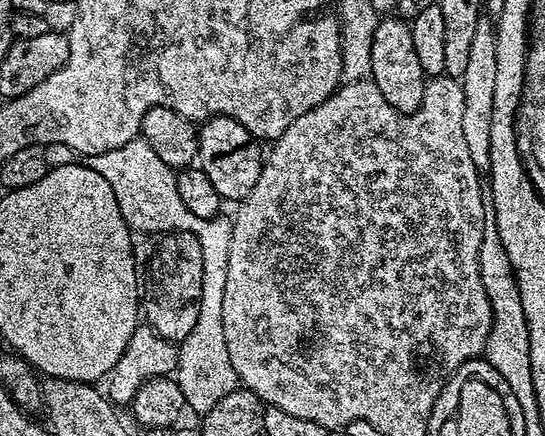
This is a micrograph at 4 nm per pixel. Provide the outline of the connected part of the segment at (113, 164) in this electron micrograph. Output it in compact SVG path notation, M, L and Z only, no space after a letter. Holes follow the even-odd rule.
M135 138L119 149L111 149L102 155L86 155L85 166L95 169L111 189L115 189L115 201L123 213L130 232L190 231L203 249L203 293L201 294L201 321L179 345L175 378L183 389L185 406L190 412L198 411L204 417L227 393L238 390L239 380L231 365L231 357L224 352L227 341L223 337L223 293L227 289L227 253L231 249L232 226L228 222L200 219L183 205L179 197L174 168L159 158L159 153L143 138ZM201 351L217 351L217 355L204 355Z

